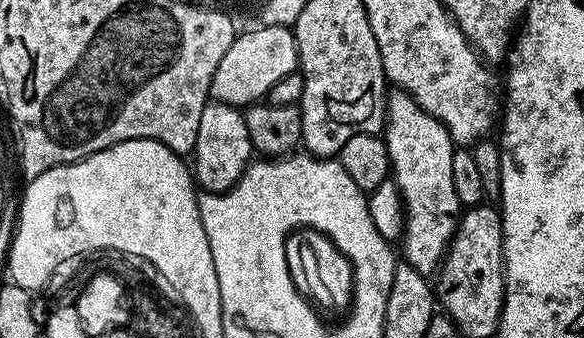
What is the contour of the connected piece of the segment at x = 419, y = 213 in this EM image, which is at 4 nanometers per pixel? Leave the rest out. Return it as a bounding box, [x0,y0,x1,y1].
[385,88,461,279]

